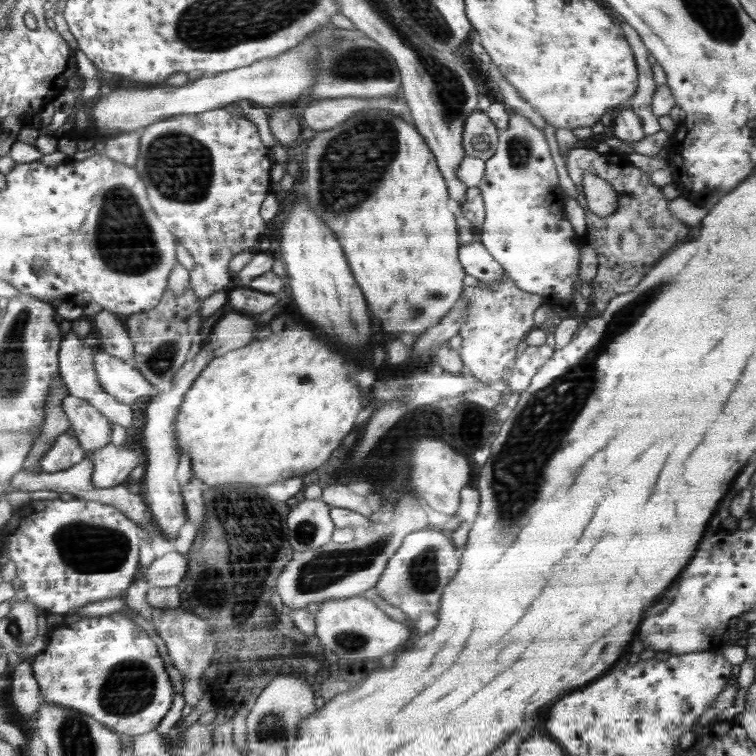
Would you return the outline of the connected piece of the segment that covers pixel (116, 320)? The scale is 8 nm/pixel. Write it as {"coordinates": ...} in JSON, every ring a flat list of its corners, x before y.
{"coordinates":[[103,309,96,314,95,322,102,334,100,347,112,356,135,364,137,350,125,318,114,311]]}

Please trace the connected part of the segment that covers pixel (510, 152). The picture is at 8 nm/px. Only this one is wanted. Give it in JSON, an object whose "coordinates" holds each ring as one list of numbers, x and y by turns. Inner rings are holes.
{"coordinates":[[511,111,508,126,501,132,498,150,485,161,485,173,482,182,478,184,485,205,485,219,483,232,477,239,502,265,505,274,518,288,543,296,544,299,572,300,574,286,583,284,578,280,578,242,570,222,564,220,564,202,567,201,567,194,558,184,554,160,542,134,544,132,534,126,529,118]]}

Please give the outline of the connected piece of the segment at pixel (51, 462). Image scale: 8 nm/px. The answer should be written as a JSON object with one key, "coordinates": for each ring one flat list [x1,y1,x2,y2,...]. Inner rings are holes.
{"coordinates":[[66,432,62,433,55,444,56,446,46,452,43,459,39,461,44,472,55,473,68,470,87,458,86,450,77,436]]}

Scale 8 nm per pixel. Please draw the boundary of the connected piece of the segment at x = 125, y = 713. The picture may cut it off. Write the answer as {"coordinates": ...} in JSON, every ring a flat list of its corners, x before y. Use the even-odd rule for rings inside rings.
{"coordinates":[[117,612,102,618,86,618,78,624,60,627,49,634,48,648,45,648,44,654,36,656,33,666,43,700,91,714,120,734,138,736,158,730,162,720,172,710,176,690,166,670,166,662,156,647,156,640,132,617]]}

